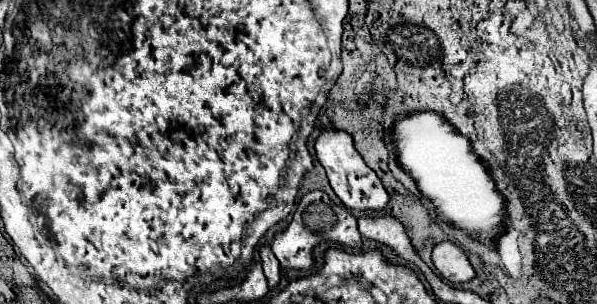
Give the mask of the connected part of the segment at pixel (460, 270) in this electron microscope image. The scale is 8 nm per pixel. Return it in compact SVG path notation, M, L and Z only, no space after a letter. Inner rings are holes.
M438 243L432 251L432 263L440 271L440 275L450 283L464 283L474 277L474 269L466 257L466 253L450 243Z

